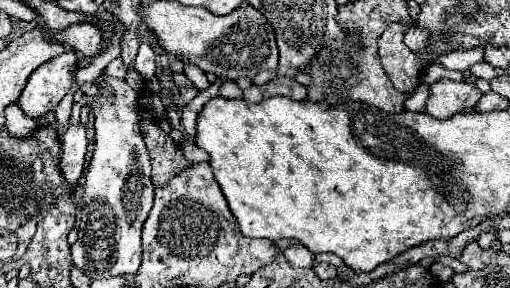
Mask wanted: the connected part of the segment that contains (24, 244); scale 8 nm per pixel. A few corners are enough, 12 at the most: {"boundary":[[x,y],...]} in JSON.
{"boundary":[[30,218],[16,230],[18,252],[16,260],[24,256],[36,232],[36,218]]}

